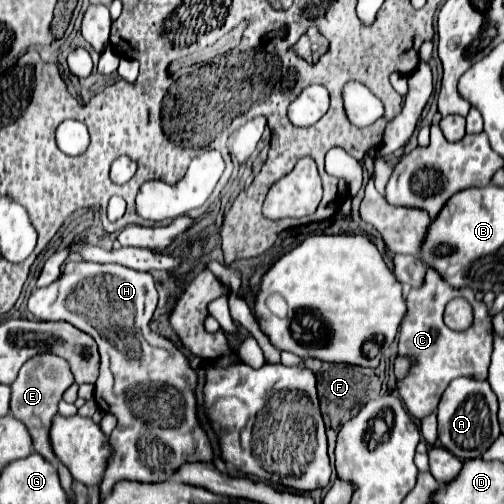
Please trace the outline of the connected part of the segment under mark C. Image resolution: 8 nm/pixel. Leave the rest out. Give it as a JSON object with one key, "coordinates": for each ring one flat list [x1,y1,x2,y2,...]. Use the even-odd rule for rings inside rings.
{"coordinates":[[426,266,424,284,418,288,412,288,408,292,406,304,408,304,408,316,400,328,398,356,408,358,412,362,412,368,408,370,408,374,404,378,396,380,396,388,398,388,398,396,402,398,406,410,416,420,422,420,436,410,436,404,438,404,442,392,446,390,446,386,450,384,450,380,454,380,458,376,466,376,472,380,488,378,488,364,490,364,492,342,494,342,494,326,492,326,494,316,490,316,490,308,484,302,478,302,474,298,472,288,448,286,440,278,440,274,430,266],[458,296,466,298,476,312,476,320,474,320,472,328,468,328,464,332,450,330,442,320,444,306,452,298,458,298]]}

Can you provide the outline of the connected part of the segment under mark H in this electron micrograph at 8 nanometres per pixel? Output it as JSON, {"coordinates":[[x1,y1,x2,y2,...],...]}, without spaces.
{"coordinates":[[68,262,52,286,34,288,28,298,28,310,36,318,66,320,88,332,98,344,102,364,94,398,102,412,118,418,110,434,114,452,100,484,100,500,122,480,166,482,174,480,186,462,214,460,212,444,198,418,194,394,198,374,192,370,188,356,172,340,152,332,148,326,156,302,158,292,148,272,94,262]]}

